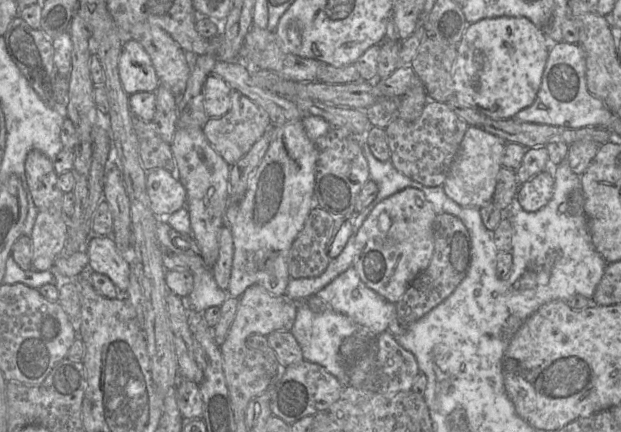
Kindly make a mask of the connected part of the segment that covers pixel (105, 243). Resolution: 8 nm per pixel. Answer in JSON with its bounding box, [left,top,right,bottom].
[86,234,131,293]

